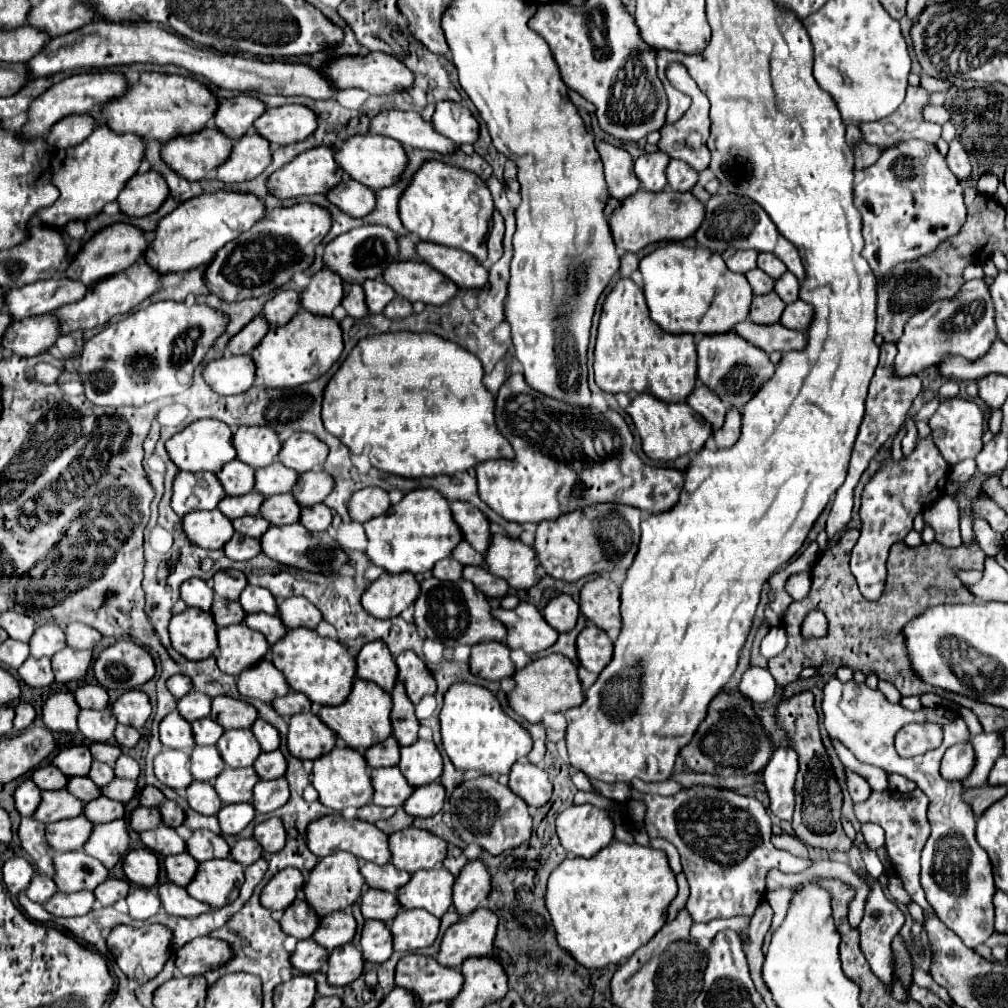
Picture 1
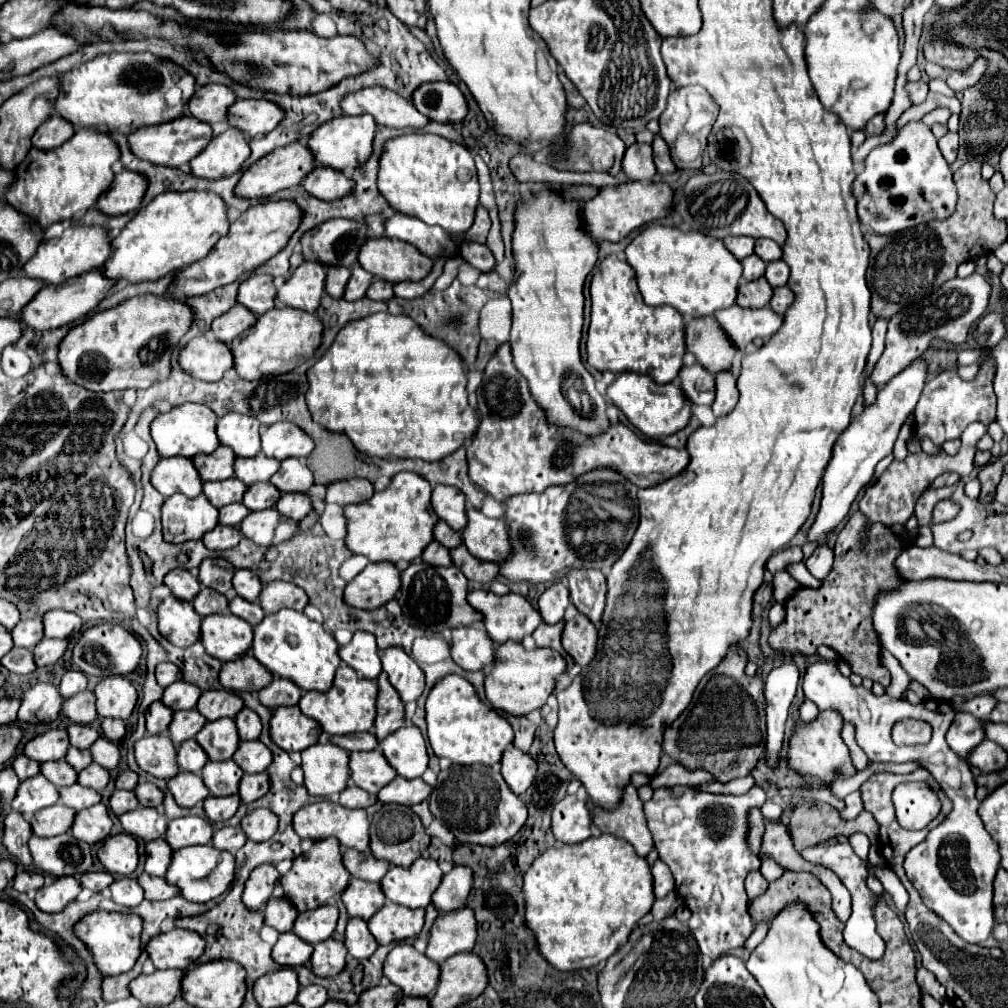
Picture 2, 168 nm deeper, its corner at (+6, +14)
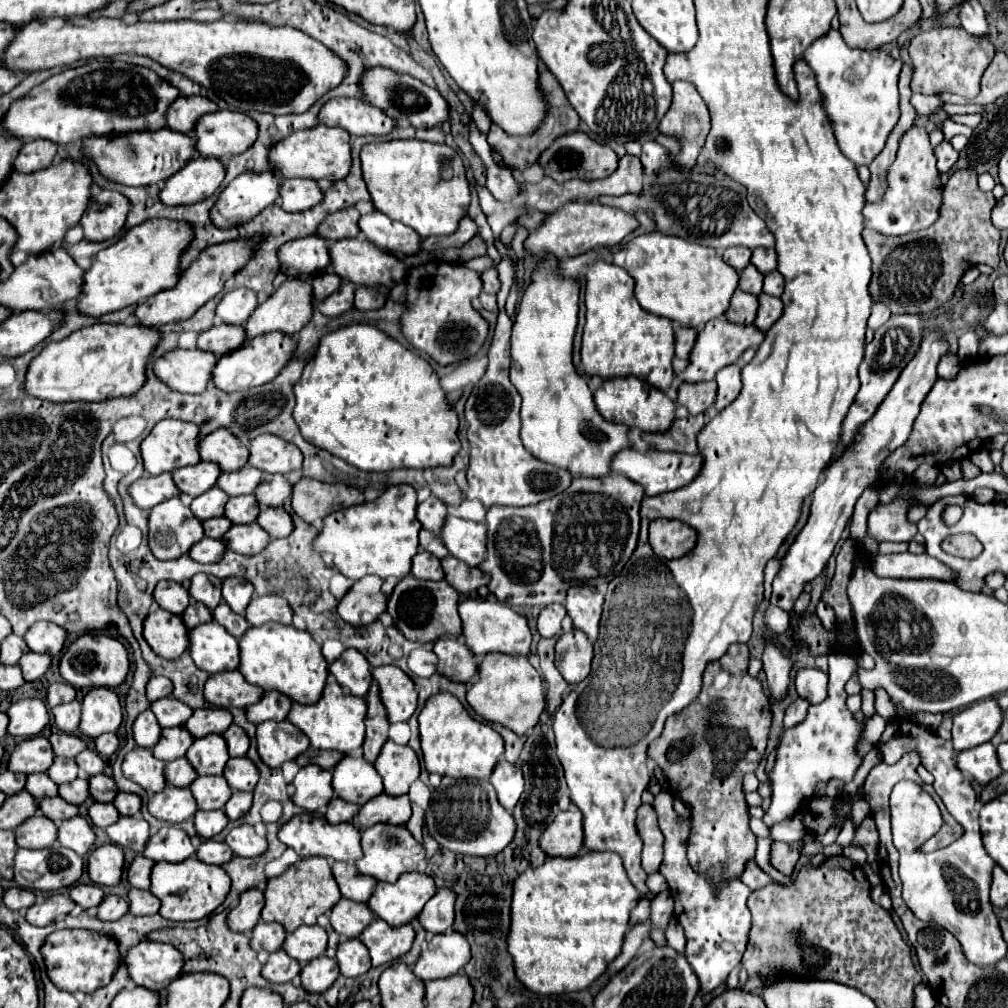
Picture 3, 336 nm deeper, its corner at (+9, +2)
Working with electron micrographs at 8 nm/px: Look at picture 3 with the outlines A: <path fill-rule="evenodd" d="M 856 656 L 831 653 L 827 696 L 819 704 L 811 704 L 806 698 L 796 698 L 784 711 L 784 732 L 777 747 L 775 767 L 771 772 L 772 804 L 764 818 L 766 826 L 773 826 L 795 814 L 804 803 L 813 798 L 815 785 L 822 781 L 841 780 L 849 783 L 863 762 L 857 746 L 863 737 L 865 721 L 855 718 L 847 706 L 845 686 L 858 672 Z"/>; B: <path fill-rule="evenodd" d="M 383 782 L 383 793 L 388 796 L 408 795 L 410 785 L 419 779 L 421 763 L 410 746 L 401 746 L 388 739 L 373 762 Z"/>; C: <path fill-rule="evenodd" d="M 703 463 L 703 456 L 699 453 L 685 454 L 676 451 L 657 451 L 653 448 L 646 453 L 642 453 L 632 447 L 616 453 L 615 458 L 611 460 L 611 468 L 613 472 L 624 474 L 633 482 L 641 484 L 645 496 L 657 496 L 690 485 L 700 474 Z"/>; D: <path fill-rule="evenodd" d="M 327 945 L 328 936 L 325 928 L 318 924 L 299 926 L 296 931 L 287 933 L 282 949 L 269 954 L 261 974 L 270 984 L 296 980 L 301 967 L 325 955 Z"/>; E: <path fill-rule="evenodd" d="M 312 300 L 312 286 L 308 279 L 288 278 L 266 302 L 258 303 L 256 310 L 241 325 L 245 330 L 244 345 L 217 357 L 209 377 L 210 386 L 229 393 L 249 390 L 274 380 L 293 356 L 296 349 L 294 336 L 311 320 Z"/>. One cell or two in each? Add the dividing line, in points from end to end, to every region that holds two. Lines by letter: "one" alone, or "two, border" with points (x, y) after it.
A: two, border (811, 704), (807, 708), (805, 715), (785, 731)
B: one
C: one
D: two, border (282, 949), (292, 957), (300, 967)
E: two, border (293, 337), (275, 330), (246, 340)

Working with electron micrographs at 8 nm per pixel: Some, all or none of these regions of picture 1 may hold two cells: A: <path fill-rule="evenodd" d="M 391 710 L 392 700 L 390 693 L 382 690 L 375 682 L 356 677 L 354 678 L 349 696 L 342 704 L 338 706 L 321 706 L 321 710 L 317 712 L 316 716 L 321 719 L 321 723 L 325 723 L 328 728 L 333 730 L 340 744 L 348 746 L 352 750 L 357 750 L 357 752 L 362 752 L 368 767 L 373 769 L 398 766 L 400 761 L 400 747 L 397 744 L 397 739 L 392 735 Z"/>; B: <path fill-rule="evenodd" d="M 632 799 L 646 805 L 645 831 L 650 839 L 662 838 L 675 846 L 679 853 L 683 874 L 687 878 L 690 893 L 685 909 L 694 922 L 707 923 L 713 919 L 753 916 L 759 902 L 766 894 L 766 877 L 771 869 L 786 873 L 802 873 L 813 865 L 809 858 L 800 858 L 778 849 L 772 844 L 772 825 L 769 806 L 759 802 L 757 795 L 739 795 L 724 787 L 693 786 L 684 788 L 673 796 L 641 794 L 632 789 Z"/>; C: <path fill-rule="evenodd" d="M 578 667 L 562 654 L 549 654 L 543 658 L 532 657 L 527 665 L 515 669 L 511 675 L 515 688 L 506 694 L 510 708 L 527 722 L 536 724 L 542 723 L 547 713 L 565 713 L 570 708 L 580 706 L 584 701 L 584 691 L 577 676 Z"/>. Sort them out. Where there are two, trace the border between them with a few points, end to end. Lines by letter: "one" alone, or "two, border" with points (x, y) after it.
A: two, border (392, 735), (376, 743), (361, 751)
B: one
C: one

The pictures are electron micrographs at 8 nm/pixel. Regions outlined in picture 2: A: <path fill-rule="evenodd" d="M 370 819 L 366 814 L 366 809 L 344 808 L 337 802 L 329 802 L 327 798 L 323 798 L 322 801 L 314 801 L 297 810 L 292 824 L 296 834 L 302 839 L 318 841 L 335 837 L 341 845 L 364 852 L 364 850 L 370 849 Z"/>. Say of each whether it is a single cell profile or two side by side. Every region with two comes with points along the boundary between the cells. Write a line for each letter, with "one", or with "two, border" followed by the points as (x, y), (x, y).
A: one

